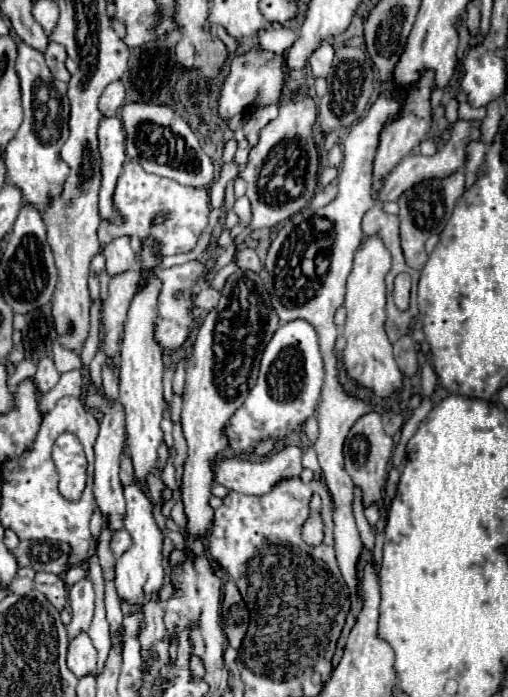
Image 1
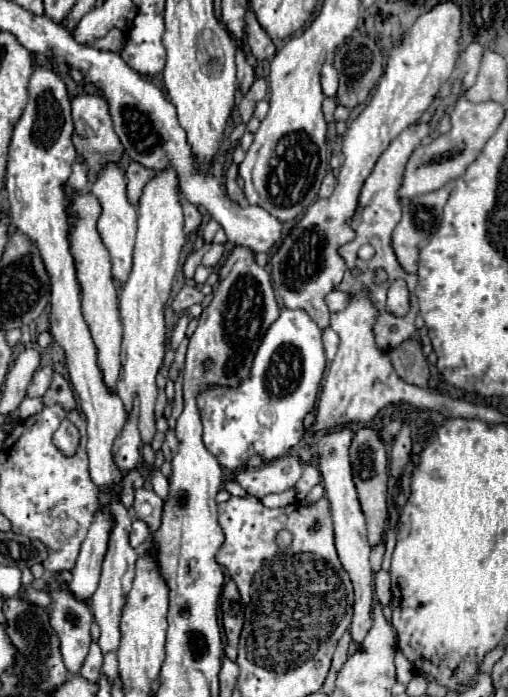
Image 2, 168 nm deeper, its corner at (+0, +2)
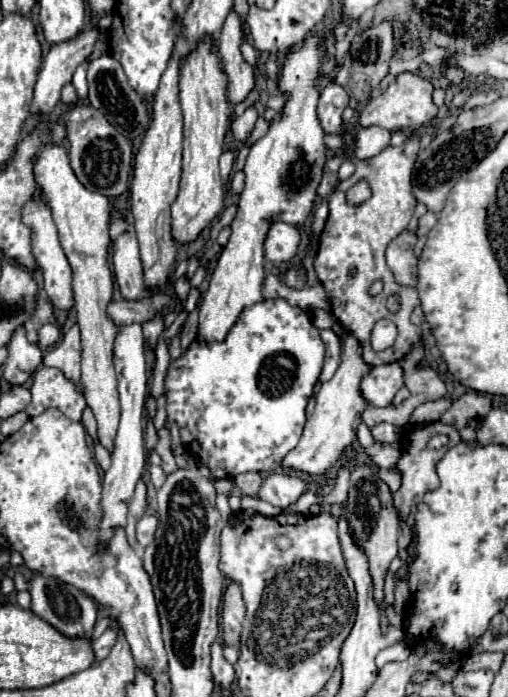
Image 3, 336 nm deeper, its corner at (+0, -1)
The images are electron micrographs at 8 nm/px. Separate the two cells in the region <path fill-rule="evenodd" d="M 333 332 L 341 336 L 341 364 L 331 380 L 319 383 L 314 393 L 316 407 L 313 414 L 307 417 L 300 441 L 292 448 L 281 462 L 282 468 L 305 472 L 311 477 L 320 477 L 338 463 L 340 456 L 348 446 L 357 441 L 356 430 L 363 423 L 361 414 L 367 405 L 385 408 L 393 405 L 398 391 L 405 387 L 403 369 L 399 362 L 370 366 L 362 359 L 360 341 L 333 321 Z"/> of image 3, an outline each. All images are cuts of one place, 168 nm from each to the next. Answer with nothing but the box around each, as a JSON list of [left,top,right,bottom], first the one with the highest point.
[[281,321,370,477],[360,362,405,408]]

